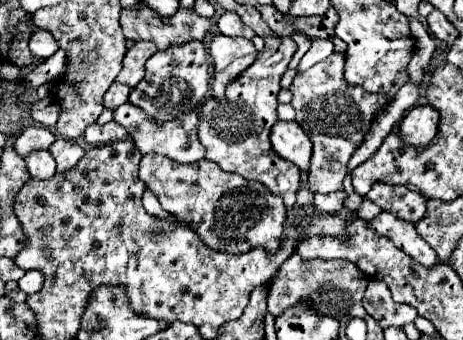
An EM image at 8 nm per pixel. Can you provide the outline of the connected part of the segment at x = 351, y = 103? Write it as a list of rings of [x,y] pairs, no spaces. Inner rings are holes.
[[[332,53],[328,59],[316,63],[308,71],[298,71],[290,87],[294,99],[292,107],[296,111],[296,123],[302,125],[308,133],[314,153],[310,161],[308,187],[314,193],[332,193],[342,191],[342,179],[346,177],[348,159],[362,145],[374,117],[386,111],[390,97],[382,93],[364,93],[360,87],[348,85],[344,81],[344,55]]]

